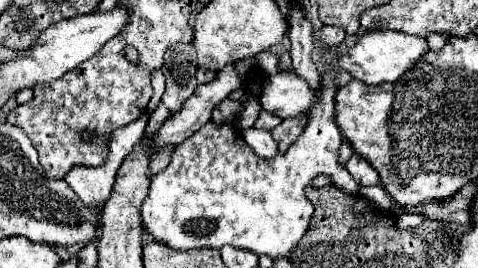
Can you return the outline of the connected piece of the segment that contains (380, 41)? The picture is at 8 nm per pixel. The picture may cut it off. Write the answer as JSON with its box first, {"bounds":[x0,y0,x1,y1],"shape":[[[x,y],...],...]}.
{"bounds":[322,31,428,85],"shape":[[[368,31],[362,37],[358,37],[356,45],[350,49],[350,53],[324,53],[322,59],[330,63],[332,67],[342,67],[352,73],[354,79],[360,79],[368,85],[378,85],[382,81],[396,81],[406,71],[414,69],[422,55],[428,53],[428,43],[424,37],[418,35],[406,35],[398,31]]]}

